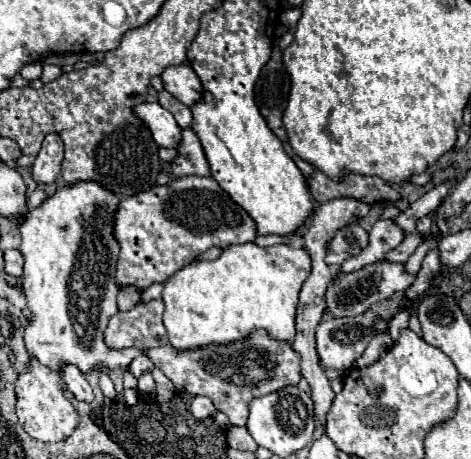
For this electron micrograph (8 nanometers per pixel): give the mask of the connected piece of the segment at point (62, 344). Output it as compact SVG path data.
M80 180L60 186L38 208L30 210L20 224L20 252L24 256L22 288L28 308L34 314L24 332L24 342L28 352L52 370L60 370L66 362L78 366L82 372L88 372L96 366L128 366L140 354L140 350L110 350L102 338L106 322L118 312L116 294L120 288L116 286L116 262L120 256L120 244L114 238L114 216L118 208L120 198L112 190L100 186L98 182Z

